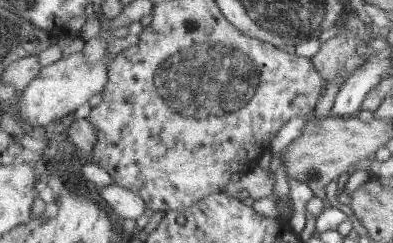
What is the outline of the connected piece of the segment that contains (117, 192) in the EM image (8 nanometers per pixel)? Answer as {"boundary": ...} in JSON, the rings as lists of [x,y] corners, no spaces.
{"boundary":[[[115,184],[98,189],[100,199],[128,221],[132,222],[146,213],[148,205],[138,193]]]}

